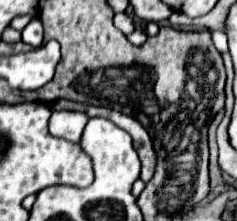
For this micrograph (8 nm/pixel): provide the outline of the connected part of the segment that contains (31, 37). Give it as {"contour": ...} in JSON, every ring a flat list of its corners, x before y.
{"contour":[[33,16,31,22,25,26,25,30,21,34,23,34,25,44,31,44,31,46,37,48,43,42,43,26,41,26,39,16]]}

